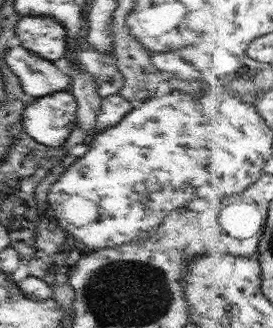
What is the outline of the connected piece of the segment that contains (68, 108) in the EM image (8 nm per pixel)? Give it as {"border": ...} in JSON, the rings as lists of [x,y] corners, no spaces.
{"border":[[[68,90],[34,98],[23,111],[23,126],[41,144],[61,147],[76,124],[77,103]]]}

